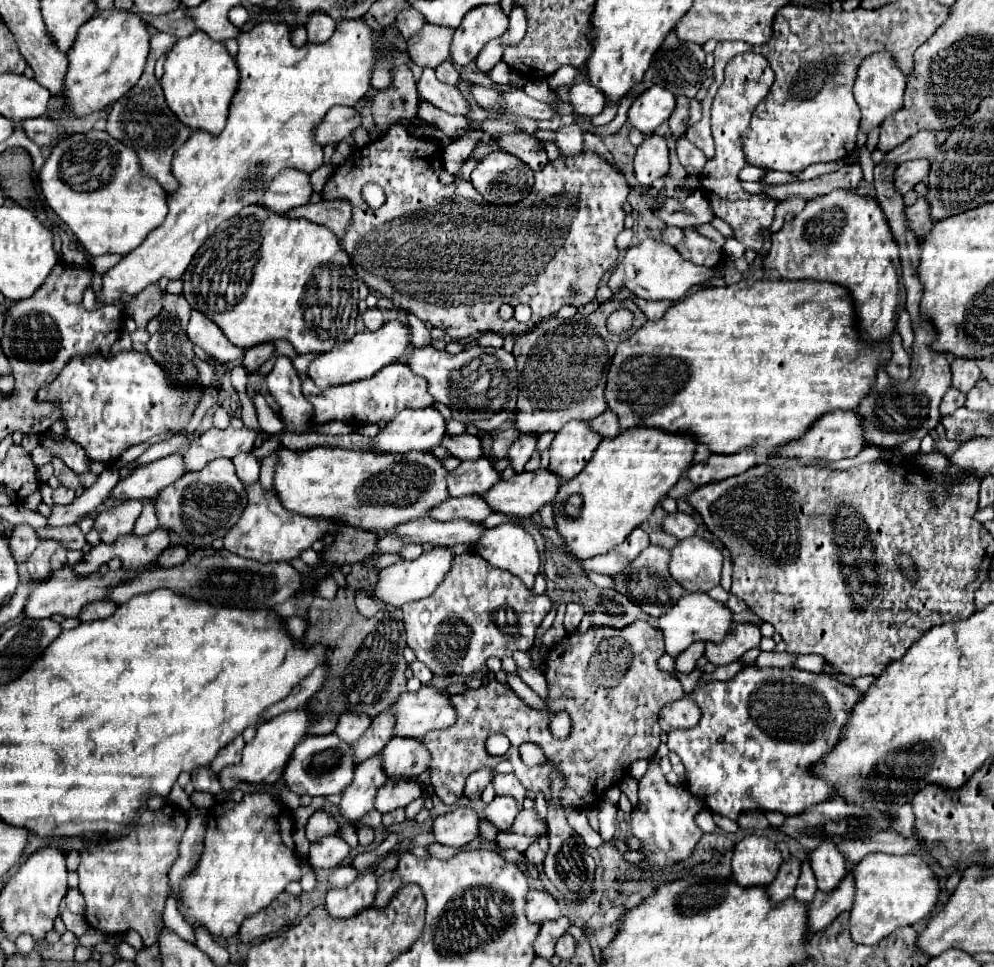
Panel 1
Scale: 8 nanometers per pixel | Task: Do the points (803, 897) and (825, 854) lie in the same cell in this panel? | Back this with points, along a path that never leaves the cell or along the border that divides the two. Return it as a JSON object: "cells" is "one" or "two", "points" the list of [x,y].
{"cells":"two","points":[[809,862],[814,877],[816,878],[816,887],[818,888],[818,891]]}

